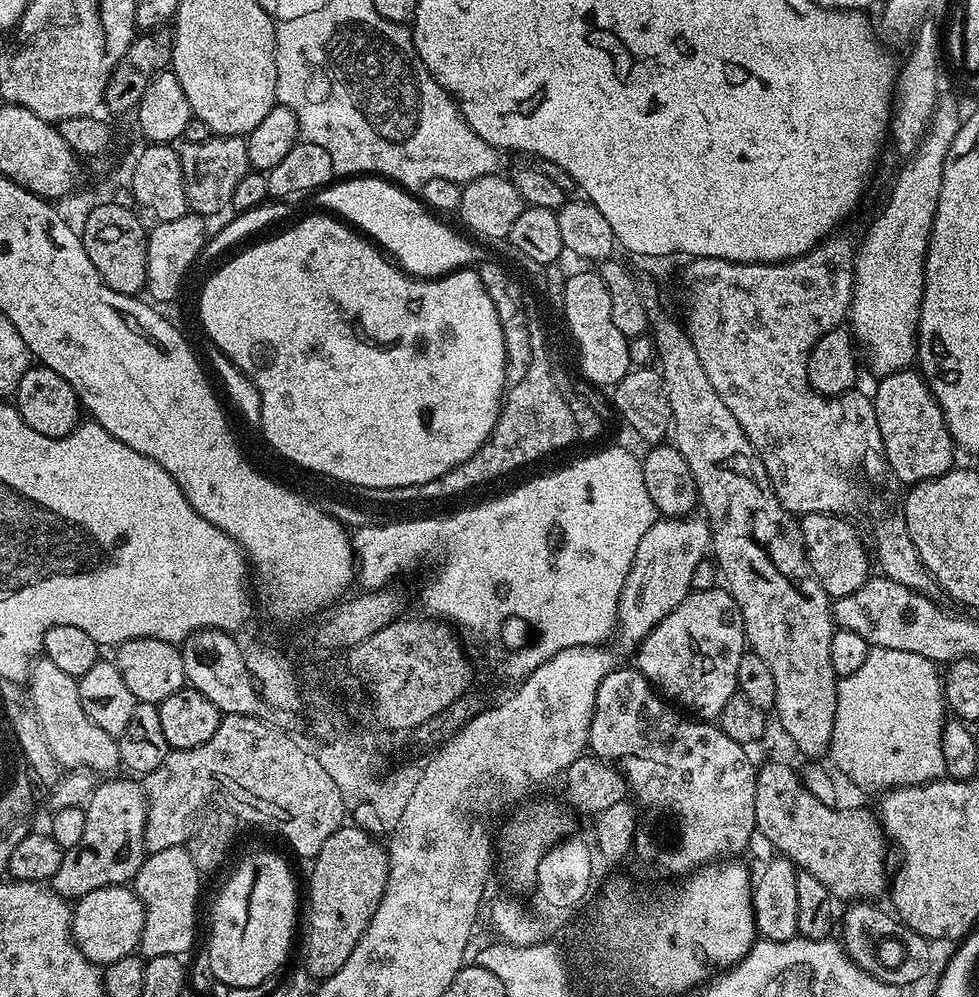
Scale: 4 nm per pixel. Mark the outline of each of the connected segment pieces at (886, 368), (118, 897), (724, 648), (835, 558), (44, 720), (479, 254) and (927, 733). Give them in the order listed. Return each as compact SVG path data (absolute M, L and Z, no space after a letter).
M941 95L932 115L927 132L920 139L916 151L907 157L904 169L896 178L896 185L880 212L880 217L868 228L864 242L860 242L856 253L854 274L854 294L850 328L855 339L868 347L872 368L877 377L889 376L913 367L917 359L916 327L920 324L920 307L924 293L924 255L928 252L930 234L934 226L934 214L938 210L938 194L942 194L942 170L946 166L946 154L954 142L962 123L962 112L952 96Z
M111 884L75 901L72 911L72 939L90 963L103 966L133 955L140 947L144 907L131 887Z
M717 586L701 592L695 590L689 592L688 597L670 614L666 614L666 618L662 618L662 622L658 622L658 626L654 626L654 630L650 630L648 637L641 642L639 648L635 649L634 664L669 701L677 700L672 702L681 709L689 708L684 710L693 717L704 722L712 722L722 714L726 702L730 702L730 698L737 695L738 662L743 658L745 651L742 610L727 587Z
M805 512L800 520L800 533L804 535L804 548L808 551L808 563L816 572L820 584L830 594L843 594L858 590L868 581L870 552L864 549L860 536L840 514Z
M42 656L33 661L29 669L28 693L33 711L39 718L40 729L50 746L51 753L68 770L85 768L94 774L108 776L121 767L118 754L119 741L107 734L100 726L89 719L78 696L79 681L63 673L48 657Z
M344 178L320 189L314 200L324 207L321 209L331 210L371 237L403 271L417 278L447 276L449 272L467 269L471 260L480 262L485 259L486 253L479 248L479 243L471 244L467 235L459 236L450 225L440 221L443 219L439 215L433 214L412 196L415 195L411 191L383 178Z
M869 647L866 662L855 674L839 677L836 685L834 730L827 755L848 780L860 788L891 790L939 780L945 774L943 679L935 661L908 650Z

